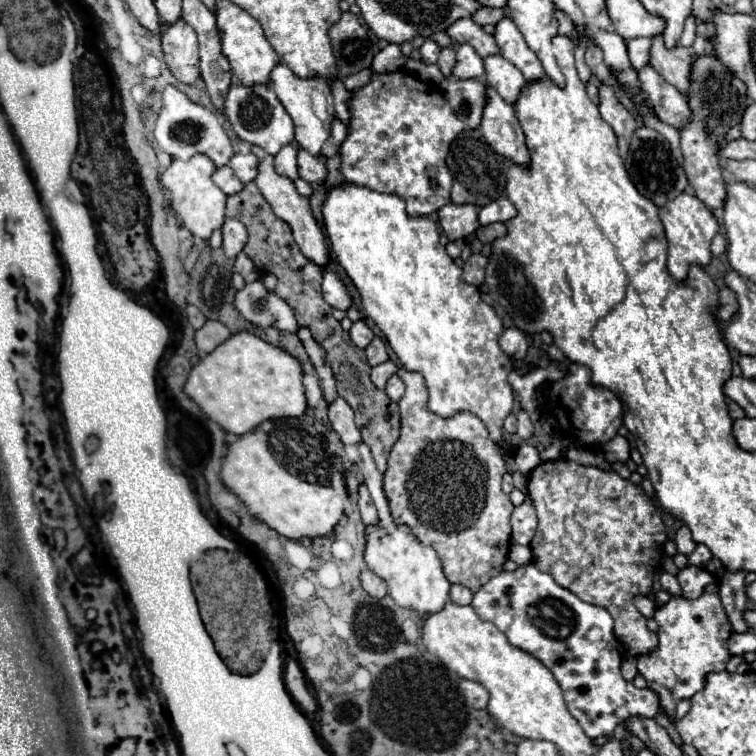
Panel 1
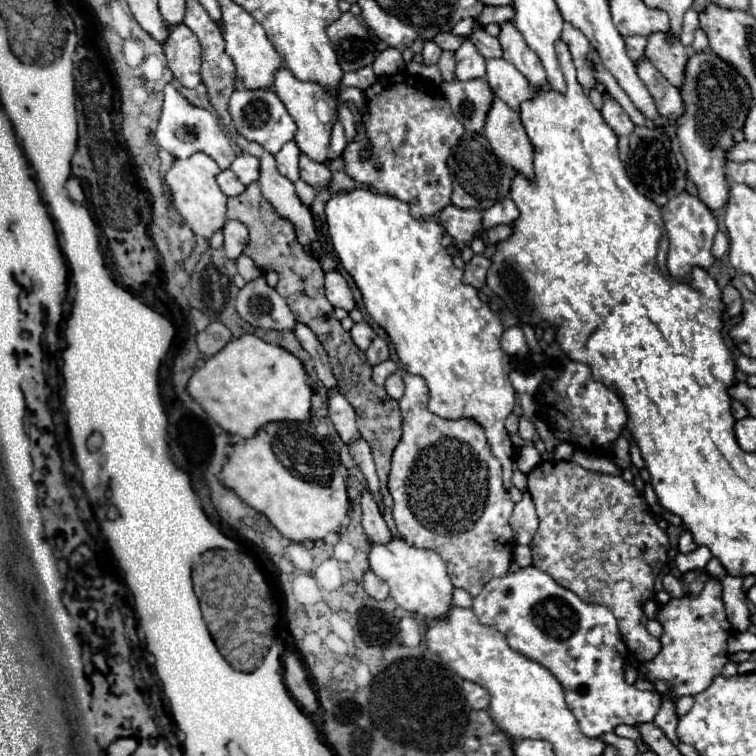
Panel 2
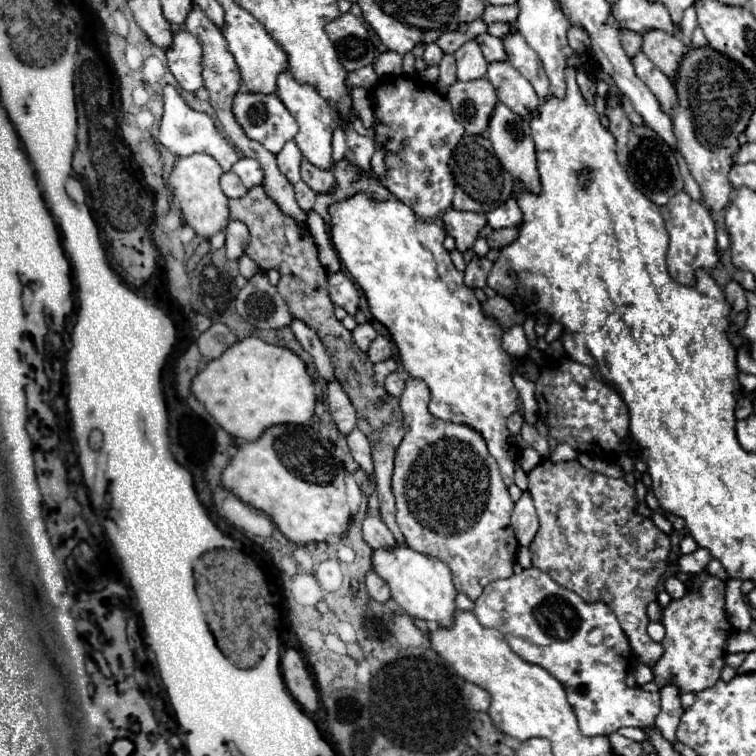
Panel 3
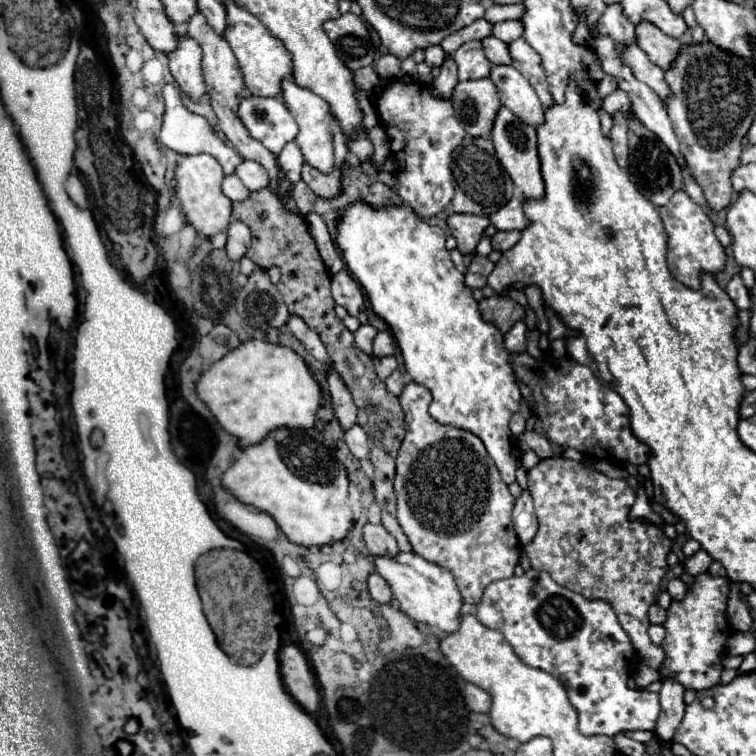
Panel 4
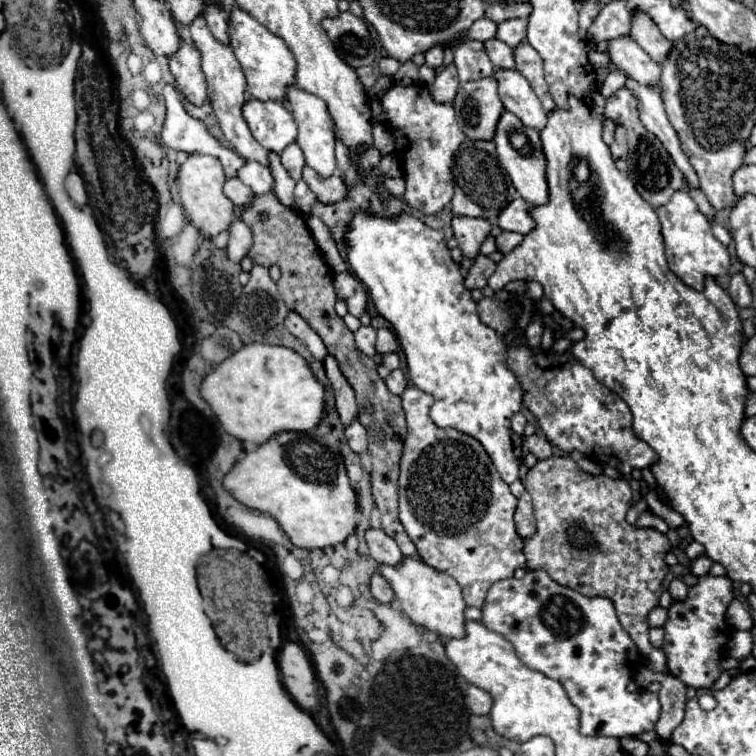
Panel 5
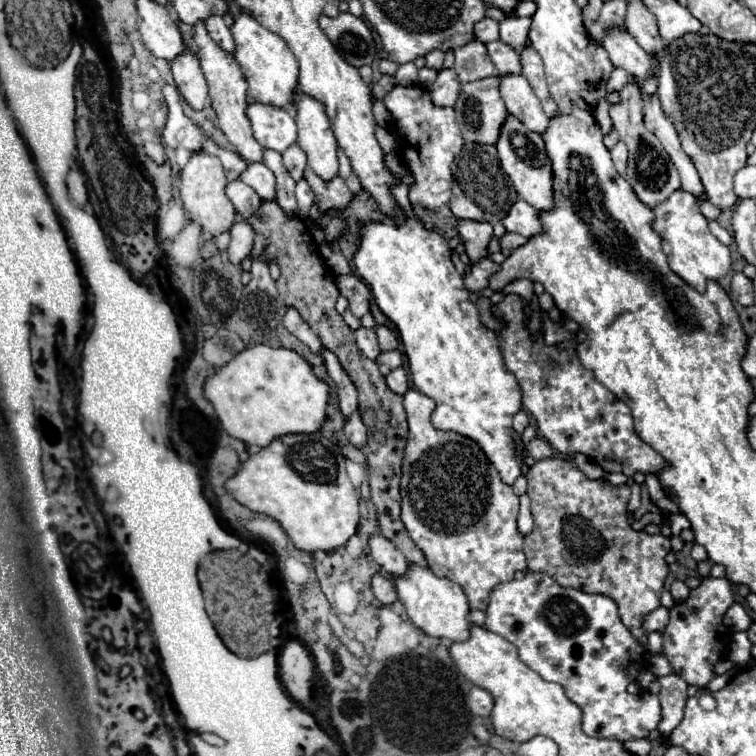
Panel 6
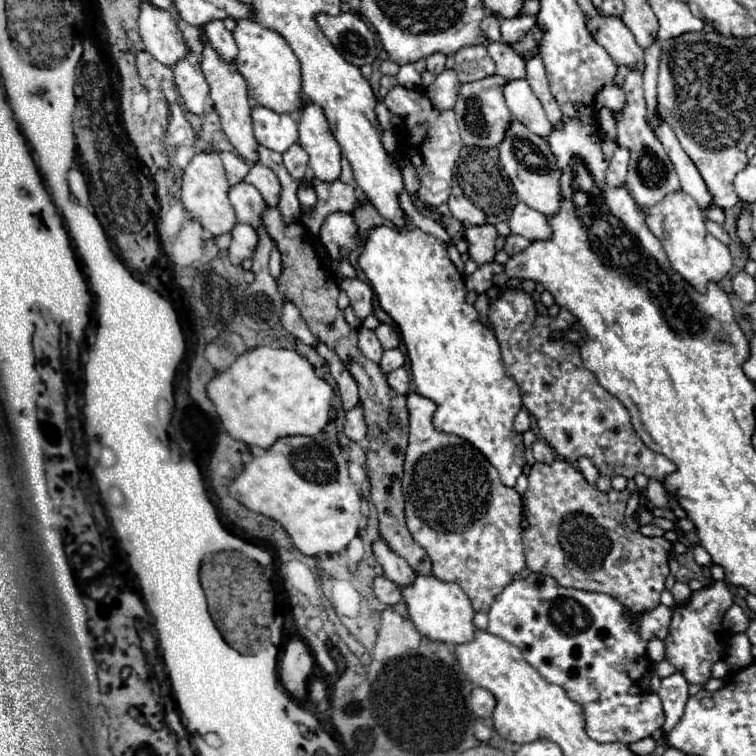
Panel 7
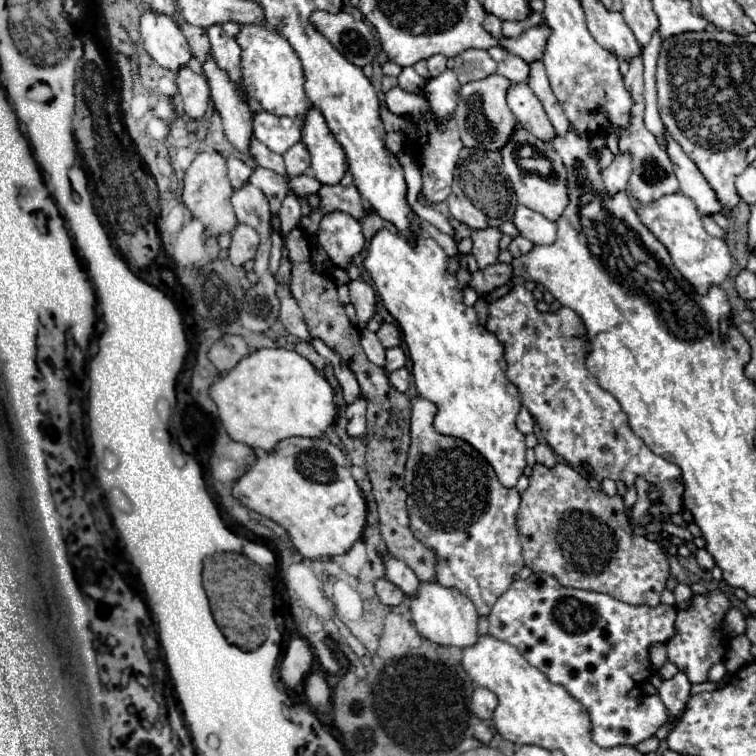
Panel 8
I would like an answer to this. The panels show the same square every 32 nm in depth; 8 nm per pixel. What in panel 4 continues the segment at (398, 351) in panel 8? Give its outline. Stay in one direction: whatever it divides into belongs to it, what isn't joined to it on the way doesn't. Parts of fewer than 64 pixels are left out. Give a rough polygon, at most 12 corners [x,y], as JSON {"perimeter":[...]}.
{"perimeter":[[394,356],[376,360],[378,380],[384,380],[398,368]]}

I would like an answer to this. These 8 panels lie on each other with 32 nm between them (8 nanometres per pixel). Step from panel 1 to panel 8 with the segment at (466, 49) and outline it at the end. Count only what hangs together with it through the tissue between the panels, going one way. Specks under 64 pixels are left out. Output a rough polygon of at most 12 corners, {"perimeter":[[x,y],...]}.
{"perimeter":[[470,48],[456,60],[462,84],[482,80],[496,72],[486,50]]}

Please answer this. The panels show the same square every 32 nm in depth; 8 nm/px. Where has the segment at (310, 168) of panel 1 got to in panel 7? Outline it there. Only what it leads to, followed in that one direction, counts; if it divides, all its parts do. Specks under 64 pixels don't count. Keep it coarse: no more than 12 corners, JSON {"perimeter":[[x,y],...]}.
{"perimeter":[[310,176],[318,196],[314,212],[300,222],[316,236],[332,212],[350,214],[358,194],[342,180]]}

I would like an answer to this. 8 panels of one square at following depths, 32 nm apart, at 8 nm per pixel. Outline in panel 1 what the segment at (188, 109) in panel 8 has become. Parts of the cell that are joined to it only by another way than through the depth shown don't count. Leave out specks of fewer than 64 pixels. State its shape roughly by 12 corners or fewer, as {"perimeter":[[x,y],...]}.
{"perimeter":[[184,18],[166,24],[168,70],[186,84],[200,80],[198,40]]}

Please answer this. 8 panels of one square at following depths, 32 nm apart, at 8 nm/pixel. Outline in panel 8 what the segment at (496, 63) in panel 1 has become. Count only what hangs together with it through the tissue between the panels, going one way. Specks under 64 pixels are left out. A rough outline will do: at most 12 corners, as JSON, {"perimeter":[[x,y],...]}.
{"perimeter":[[512,84],[506,102],[524,128],[550,142],[554,136],[528,84]]}

